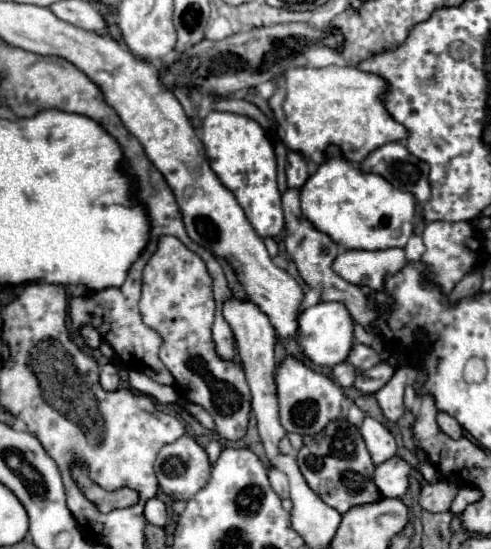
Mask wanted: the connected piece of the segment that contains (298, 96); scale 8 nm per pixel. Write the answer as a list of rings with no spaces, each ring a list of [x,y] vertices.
[[[340,66],[290,68],[274,84],[276,84],[276,92],[270,98],[270,108],[274,110],[280,128],[286,132],[284,144],[290,150],[302,152],[308,160],[314,160],[316,164],[320,164],[324,160],[324,152],[330,144],[340,146],[346,160],[362,162],[376,148],[380,148],[388,142],[404,140],[408,136],[408,130],[400,122],[396,122],[384,106],[382,96],[388,92],[388,82],[378,74],[362,72],[354,66],[344,66],[344,68],[340,68]]]

